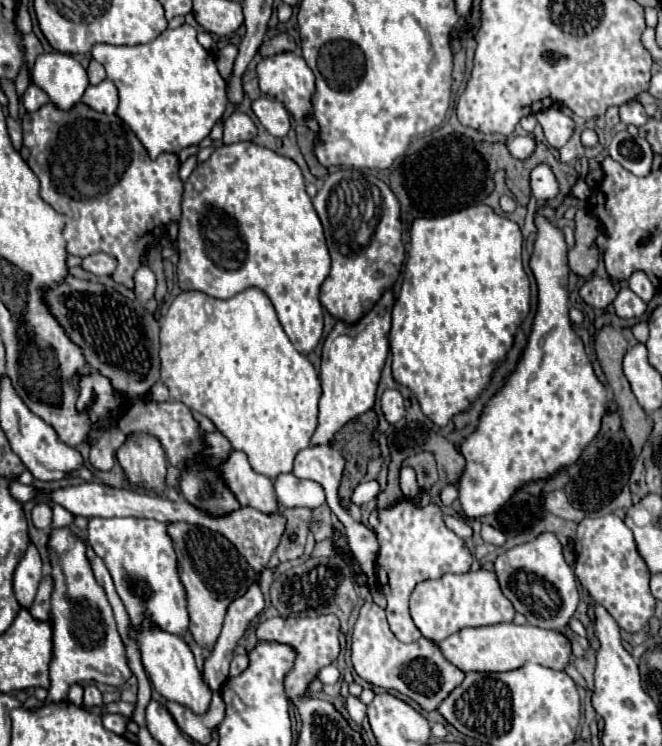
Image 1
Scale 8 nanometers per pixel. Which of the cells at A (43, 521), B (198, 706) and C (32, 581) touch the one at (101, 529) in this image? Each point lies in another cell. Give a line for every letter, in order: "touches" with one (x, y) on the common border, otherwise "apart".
A: apart
B: touches (155, 627)
C: apart

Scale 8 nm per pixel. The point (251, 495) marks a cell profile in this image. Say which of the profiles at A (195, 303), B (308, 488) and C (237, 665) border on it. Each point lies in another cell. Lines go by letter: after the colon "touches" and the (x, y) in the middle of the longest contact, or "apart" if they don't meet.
A: touches (252, 466)
B: touches (276, 495)
C: apart

